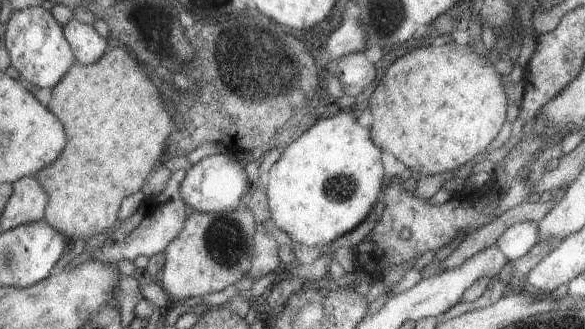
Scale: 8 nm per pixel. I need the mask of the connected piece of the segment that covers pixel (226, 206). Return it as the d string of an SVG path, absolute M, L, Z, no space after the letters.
M215 154L199 160L186 170L181 182L179 193L183 203L191 206L199 213L223 213L235 211L241 198L246 196L250 189L250 180L247 179L243 165L232 154Z

